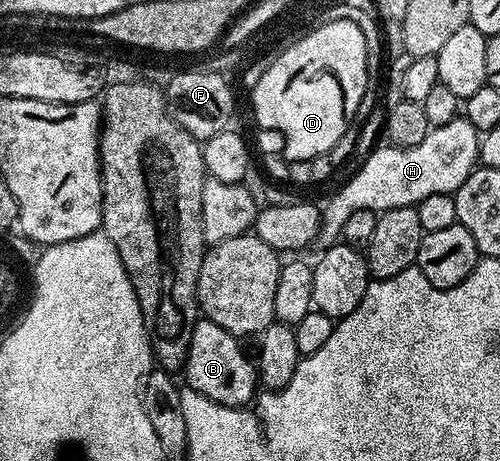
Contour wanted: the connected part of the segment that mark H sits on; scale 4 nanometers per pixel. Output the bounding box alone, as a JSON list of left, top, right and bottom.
[320,117,481,248]

